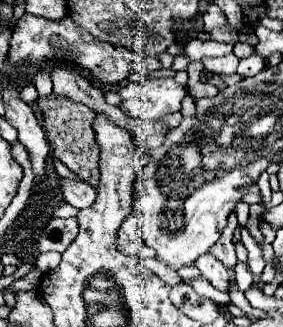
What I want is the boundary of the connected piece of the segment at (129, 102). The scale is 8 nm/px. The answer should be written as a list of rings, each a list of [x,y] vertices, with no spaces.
[[[146,78],[142,82],[130,82],[120,90],[120,96],[124,100],[122,110],[126,110],[130,116],[140,120],[158,120],[170,112],[180,112],[180,102],[186,96],[186,88],[182,84],[176,84],[174,78]]]

